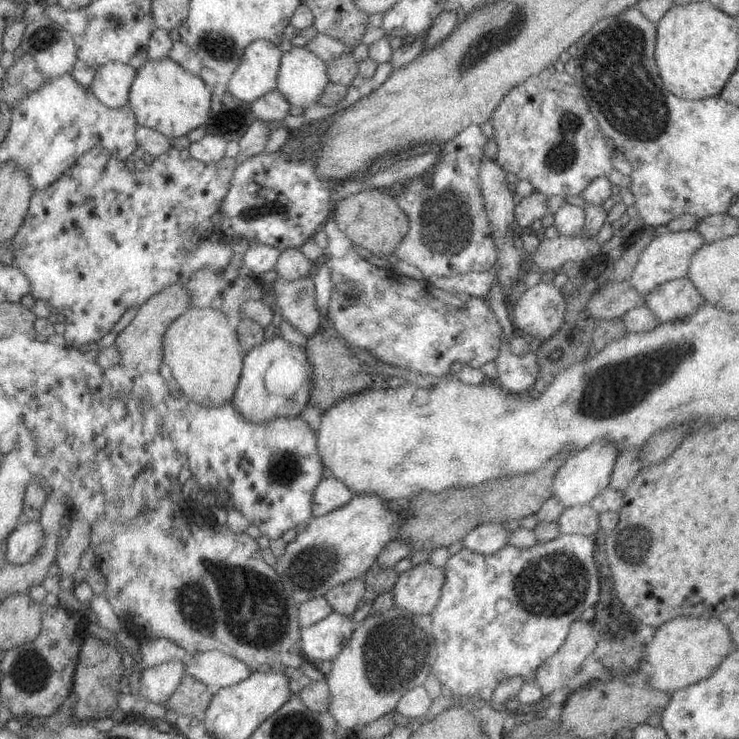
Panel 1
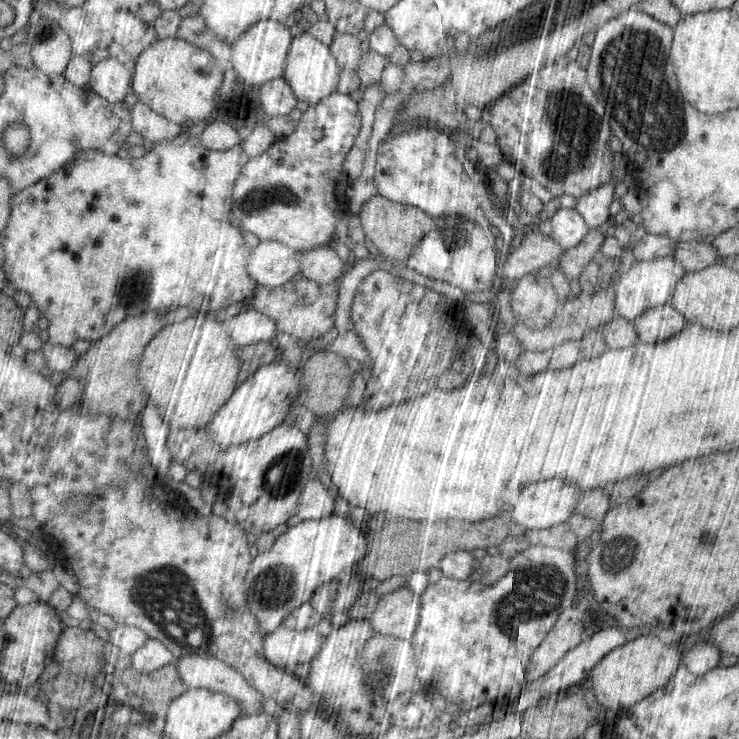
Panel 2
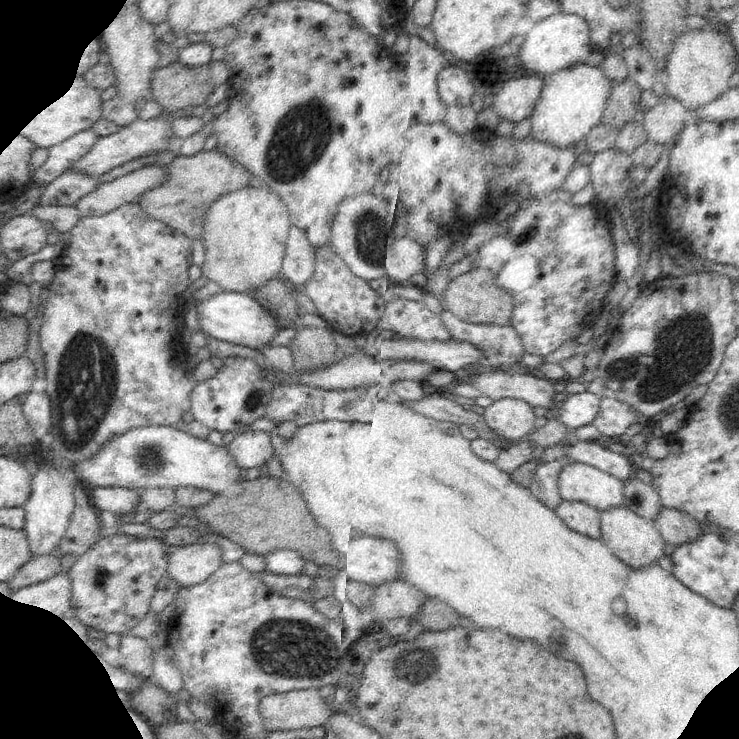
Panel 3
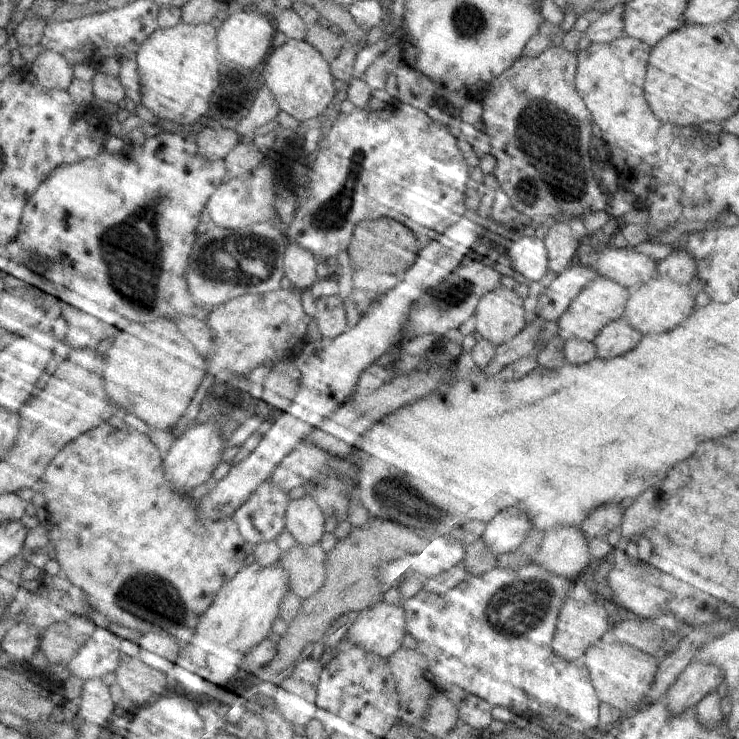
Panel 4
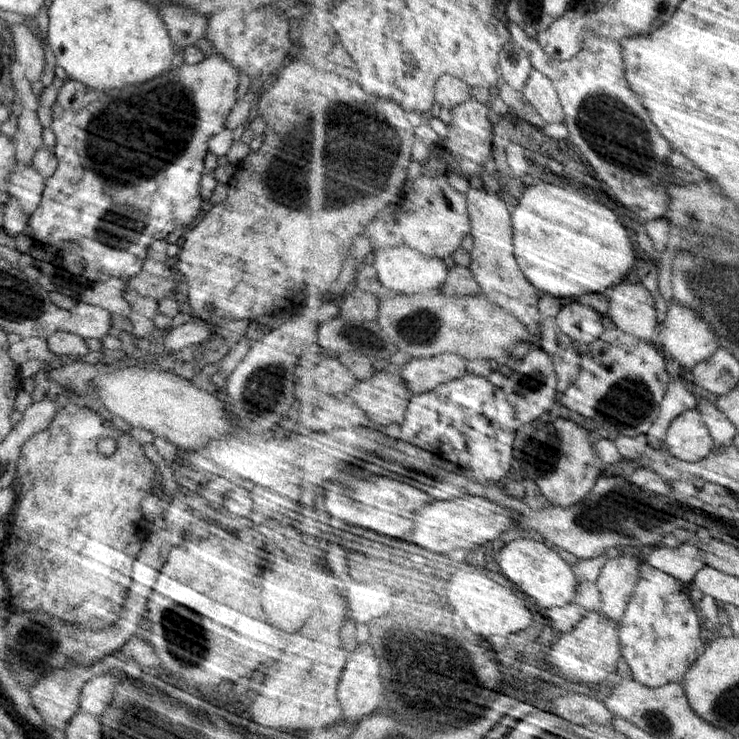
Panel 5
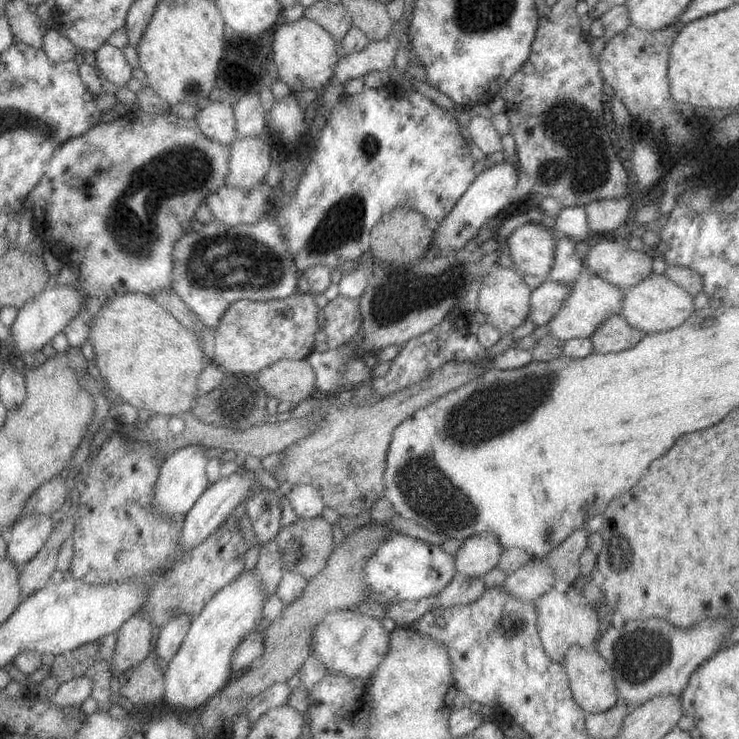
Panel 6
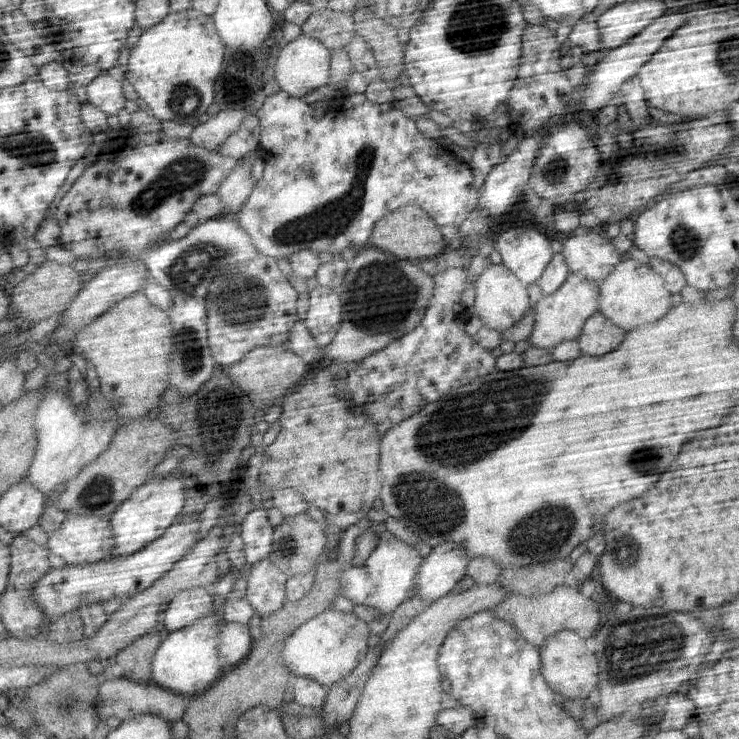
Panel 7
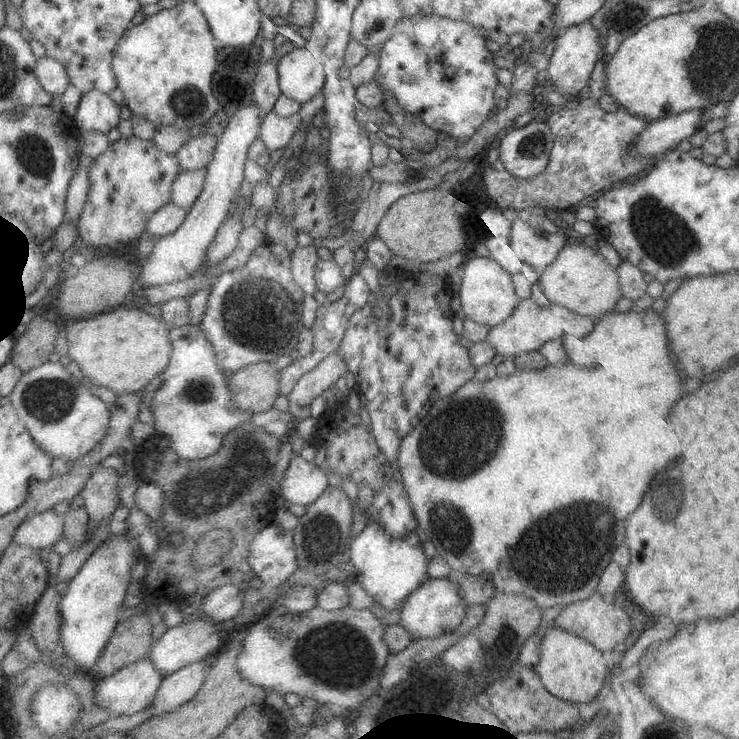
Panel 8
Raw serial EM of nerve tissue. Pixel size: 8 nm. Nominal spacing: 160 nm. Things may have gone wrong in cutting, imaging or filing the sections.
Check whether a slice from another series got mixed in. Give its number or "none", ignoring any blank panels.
5

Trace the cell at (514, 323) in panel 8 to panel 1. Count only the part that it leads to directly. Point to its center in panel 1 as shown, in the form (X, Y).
(667, 258)

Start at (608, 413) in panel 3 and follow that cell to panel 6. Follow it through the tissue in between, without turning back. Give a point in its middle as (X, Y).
(569, 266)

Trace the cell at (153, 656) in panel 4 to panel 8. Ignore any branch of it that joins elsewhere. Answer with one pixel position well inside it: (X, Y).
(223, 605)

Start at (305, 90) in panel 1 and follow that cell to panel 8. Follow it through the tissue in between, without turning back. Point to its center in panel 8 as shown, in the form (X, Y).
(301, 74)

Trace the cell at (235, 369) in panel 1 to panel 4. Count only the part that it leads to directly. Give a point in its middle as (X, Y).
(153, 370)

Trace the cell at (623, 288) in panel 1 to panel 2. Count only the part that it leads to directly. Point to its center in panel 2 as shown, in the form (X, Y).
(573, 319)

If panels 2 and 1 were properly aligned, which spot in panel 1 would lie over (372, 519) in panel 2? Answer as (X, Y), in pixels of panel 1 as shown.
(387, 509)

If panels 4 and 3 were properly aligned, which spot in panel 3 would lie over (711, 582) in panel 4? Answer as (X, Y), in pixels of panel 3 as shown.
(445, 738)

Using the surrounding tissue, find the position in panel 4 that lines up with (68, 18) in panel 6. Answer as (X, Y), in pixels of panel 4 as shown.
(58, 50)

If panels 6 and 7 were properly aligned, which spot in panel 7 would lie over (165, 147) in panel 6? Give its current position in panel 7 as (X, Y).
(167, 161)

